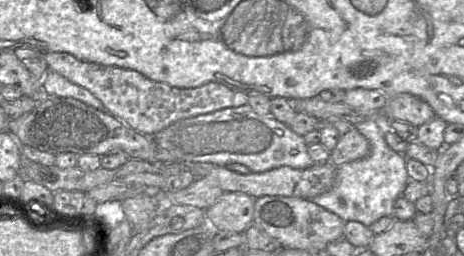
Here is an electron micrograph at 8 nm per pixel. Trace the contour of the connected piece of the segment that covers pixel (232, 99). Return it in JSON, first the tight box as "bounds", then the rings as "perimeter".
{"bounds":[43,52,249,137],"perimeter":[[[66,52],[43,53],[48,70],[84,87],[102,102],[108,113],[133,130],[149,137],[155,136],[180,119],[211,113],[223,108],[239,107],[248,102],[249,95],[246,93],[233,91],[216,82],[194,88],[178,88],[150,80],[132,69],[82,61]]]}

